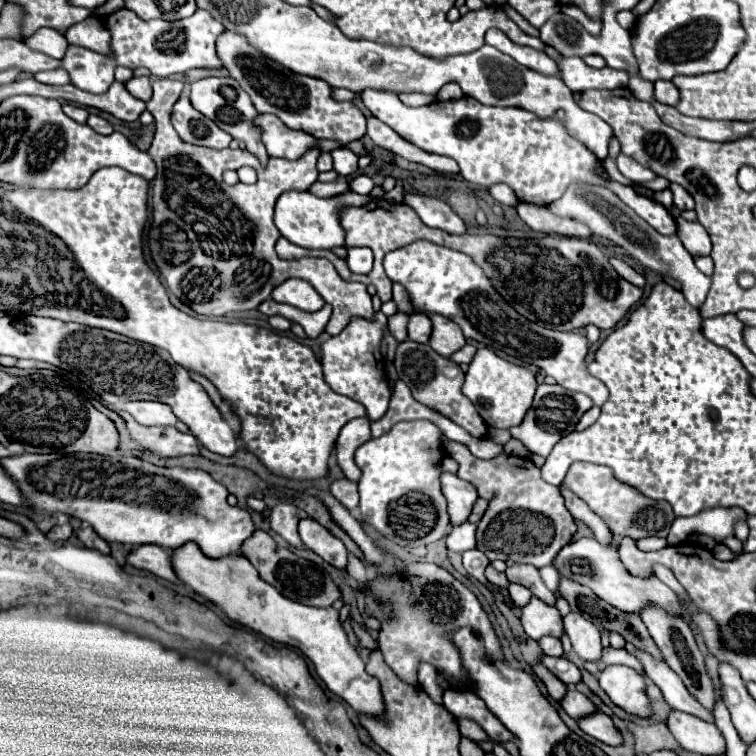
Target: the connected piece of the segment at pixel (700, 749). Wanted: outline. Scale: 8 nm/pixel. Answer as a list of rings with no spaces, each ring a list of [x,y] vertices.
[[[670,711],[666,725],[674,739],[690,753],[720,755],[724,753],[724,737],[714,723],[702,721],[690,713]]]

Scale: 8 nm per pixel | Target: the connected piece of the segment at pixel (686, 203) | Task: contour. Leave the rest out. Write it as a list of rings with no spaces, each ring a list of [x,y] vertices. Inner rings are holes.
[[[672,183],[672,185],[670,185],[670,189],[672,189],[672,193],[674,193],[674,205],[676,205],[680,211],[694,209],[694,199],[692,199],[692,195],[690,195],[684,187],[680,187],[680,185]]]

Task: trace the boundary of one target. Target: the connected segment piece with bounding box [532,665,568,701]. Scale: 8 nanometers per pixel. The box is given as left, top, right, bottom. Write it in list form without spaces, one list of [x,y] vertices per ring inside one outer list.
[[[534,665],[532,667],[534,669],[534,673],[538,675],[538,679],[542,679],[542,683],[546,685],[546,689],[548,689],[548,695],[552,697],[552,699],[556,699],[556,701],[560,701],[560,699],[564,699],[564,695],[566,695],[566,691],[568,691],[568,687],[554,675],[554,673],[550,673],[544,665]]]

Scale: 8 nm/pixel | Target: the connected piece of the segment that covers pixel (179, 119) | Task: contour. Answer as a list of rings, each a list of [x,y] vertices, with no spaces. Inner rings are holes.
[[[188,89],[182,91],[180,99],[173,106],[173,127],[180,137],[194,145],[204,145],[212,149],[224,149],[232,141],[228,133],[224,133],[214,121],[196,111],[190,103]]]

